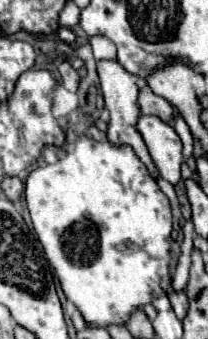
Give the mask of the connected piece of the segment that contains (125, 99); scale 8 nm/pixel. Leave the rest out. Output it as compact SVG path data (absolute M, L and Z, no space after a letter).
M107 59L107 61L97 61L97 73L99 73L99 81L101 81L101 89L103 89L103 95L105 95L105 105L111 113L111 121L109 121L109 129L107 129L107 139L115 145L121 145L121 143L127 143L133 147L133 151L137 153L137 157L147 165L149 173L153 177L157 177L157 167L153 165L153 159L147 151L147 145L141 137L141 133L137 131L137 121L141 117L141 111L139 111L139 105L137 105L137 97L139 97L139 77L129 73L119 61L113 61L113 59Z

